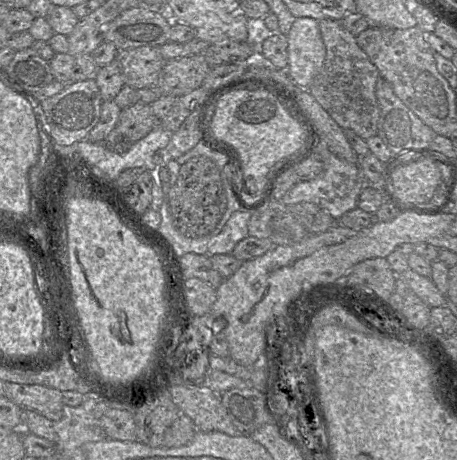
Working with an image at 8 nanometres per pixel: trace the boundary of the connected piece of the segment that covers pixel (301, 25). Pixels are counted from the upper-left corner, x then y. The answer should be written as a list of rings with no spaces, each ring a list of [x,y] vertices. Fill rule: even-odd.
[[[310,17],[296,18],[287,39],[287,73],[298,86],[308,89],[326,57],[319,21]]]

